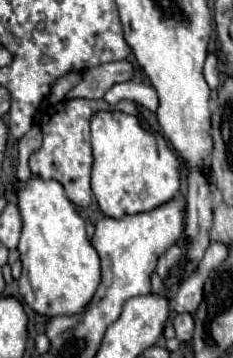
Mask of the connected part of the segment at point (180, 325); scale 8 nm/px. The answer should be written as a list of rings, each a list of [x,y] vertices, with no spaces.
[[[177,314],[173,320],[173,326],[181,342],[187,342],[193,338],[193,316],[191,314]]]

